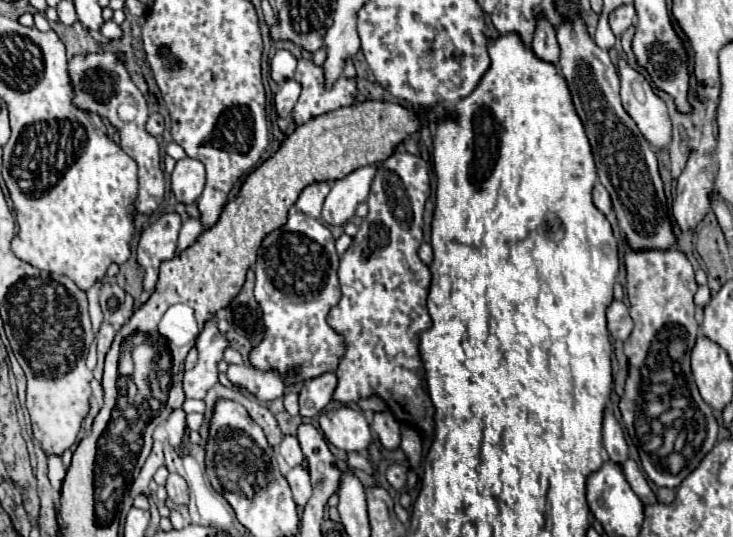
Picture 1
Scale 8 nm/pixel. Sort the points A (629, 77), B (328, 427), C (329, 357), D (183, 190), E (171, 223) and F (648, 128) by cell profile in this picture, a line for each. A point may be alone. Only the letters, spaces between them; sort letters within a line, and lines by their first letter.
A F
B
C
D
E

